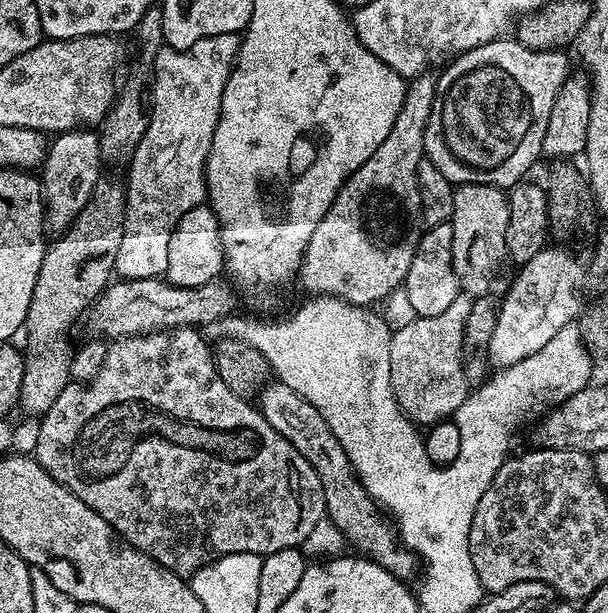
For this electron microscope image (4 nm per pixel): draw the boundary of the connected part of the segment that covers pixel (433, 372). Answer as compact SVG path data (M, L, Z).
M457 295L454 303L438 315L417 317L414 323L395 330L390 343L390 383L400 405L400 410L420 427L431 427L451 418L462 407L470 392L468 377L464 374L464 329L469 328L468 320L473 298Z

